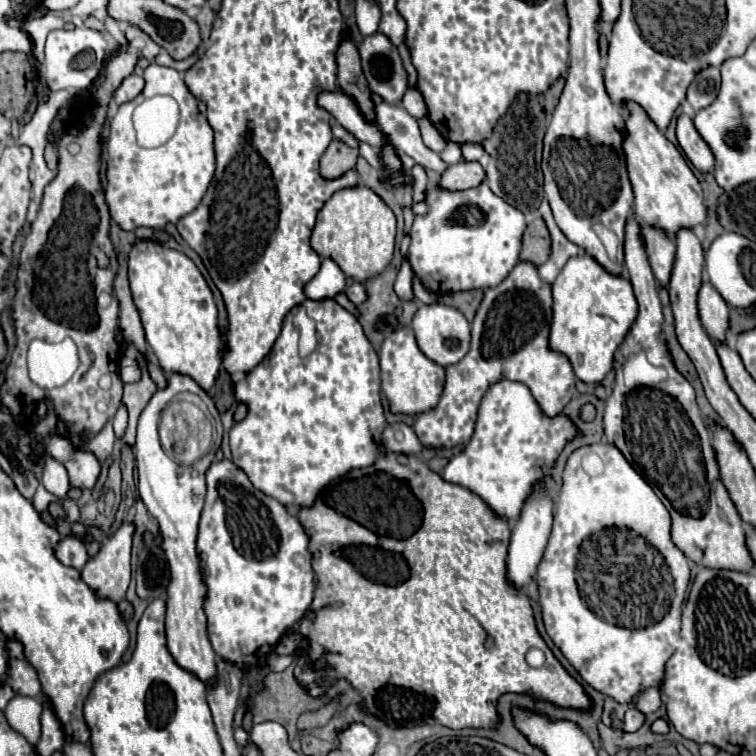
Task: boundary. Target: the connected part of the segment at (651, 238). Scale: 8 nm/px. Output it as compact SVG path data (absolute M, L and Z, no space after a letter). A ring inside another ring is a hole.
M643 227L643 241L651 261L651 269L661 287L667 287L675 261L675 241L661 229Z

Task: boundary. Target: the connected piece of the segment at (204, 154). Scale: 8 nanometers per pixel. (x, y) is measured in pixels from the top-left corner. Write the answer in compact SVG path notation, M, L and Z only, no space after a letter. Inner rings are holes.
M151 63L143 77L145 89L133 101L119 107L111 121L111 133L107 139L105 199L111 207L113 221L125 231L135 231L137 227L163 229L167 223L177 223L181 215L187 215L193 207L197 207L215 173L213 129L199 113L197 99L187 89L183 75L171 67ZM153 95L171 95L181 105L181 123L177 133L165 145L145 149L135 141L131 113L145 97Z

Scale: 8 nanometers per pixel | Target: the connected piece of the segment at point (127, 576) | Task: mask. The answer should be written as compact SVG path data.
M123 523L113 537L107 539L107 545L103 543L101 551L83 567L81 577L97 597L115 603L125 599L131 581L131 537L133 525Z

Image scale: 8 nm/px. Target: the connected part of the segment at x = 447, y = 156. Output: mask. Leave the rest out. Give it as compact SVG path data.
M447 143L447 147L441 151L441 159L445 159L445 163L453 165L461 161L461 147L457 143Z

